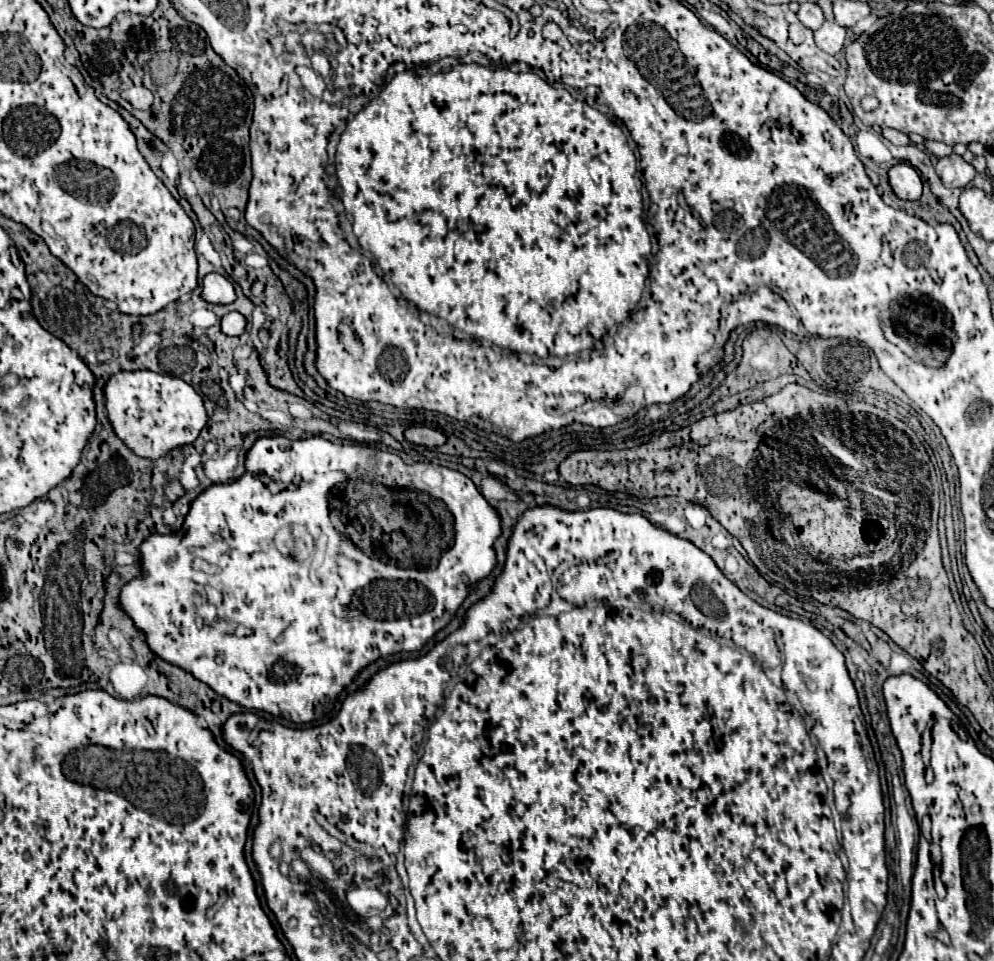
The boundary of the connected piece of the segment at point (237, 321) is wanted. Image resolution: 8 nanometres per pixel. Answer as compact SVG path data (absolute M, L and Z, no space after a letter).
M230 312L230 318L222 318L222 324L230 324L230 336L240 336L246 328L246 320L240 312Z

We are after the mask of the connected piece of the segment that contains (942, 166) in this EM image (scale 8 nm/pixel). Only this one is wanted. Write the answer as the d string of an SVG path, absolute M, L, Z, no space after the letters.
M950 154L946 158L940 158L936 164L936 174L940 176L942 184L946 188L966 188L972 178L976 176L974 168L962 160L958 154Z

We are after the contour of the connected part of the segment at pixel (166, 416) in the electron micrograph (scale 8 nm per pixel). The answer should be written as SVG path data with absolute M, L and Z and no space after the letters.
M150 370L118 372L104 388L106 410L118 438L142 458L156 460L172 448L194 442L206 426L206 410L202 398L192 386L176 376L158 374Z

